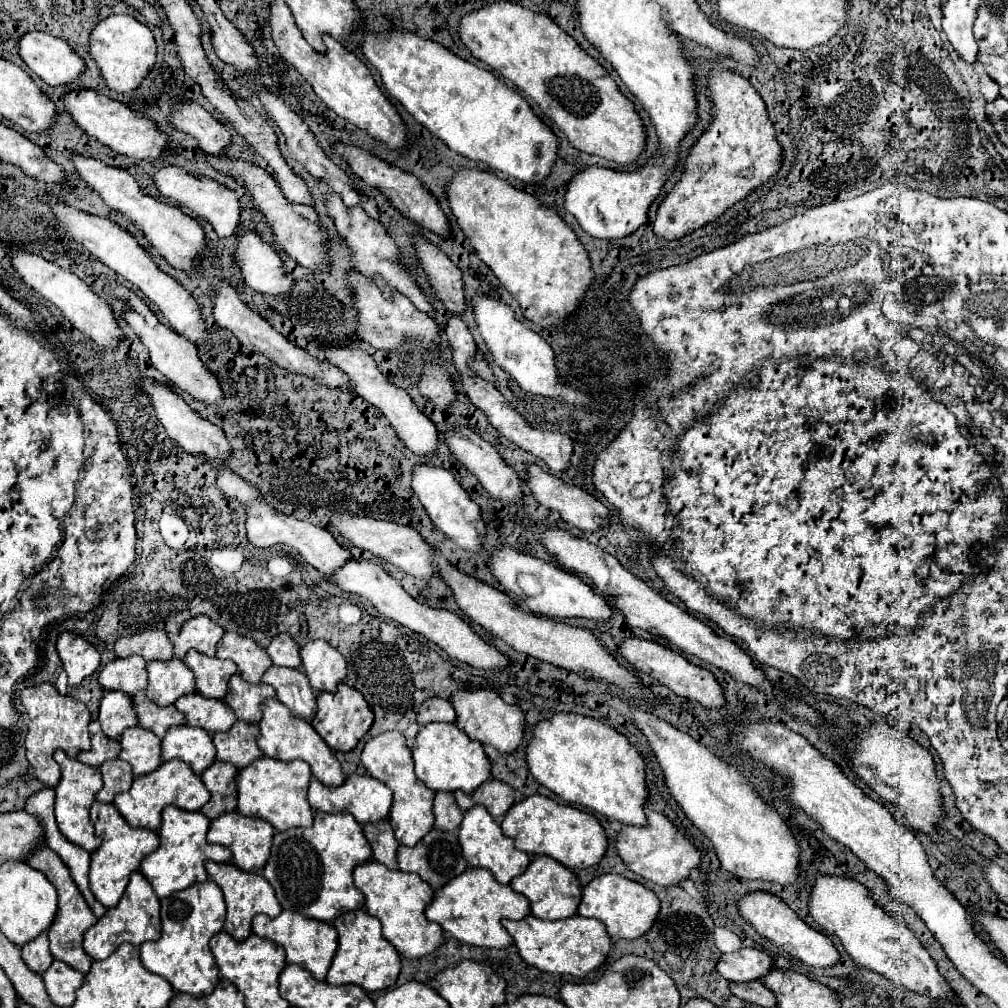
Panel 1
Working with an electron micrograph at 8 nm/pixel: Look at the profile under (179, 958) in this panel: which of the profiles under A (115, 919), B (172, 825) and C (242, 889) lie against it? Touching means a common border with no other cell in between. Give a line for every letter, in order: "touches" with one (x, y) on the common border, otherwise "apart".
A: touches (160, 925)
B: touches (184, 889)
C: touches (223, 898)

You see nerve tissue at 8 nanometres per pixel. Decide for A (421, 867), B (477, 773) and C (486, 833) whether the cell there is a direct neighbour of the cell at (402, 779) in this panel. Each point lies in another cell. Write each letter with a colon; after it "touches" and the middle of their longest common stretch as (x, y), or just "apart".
A: touches (419, 841)
B: touches (418, 777)
C: apart

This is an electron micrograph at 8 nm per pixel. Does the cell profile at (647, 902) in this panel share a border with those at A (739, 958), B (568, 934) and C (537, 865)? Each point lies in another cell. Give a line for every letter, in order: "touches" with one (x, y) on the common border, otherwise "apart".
A: apart
B: touches (600, 921)
C: touches (580, 900)

